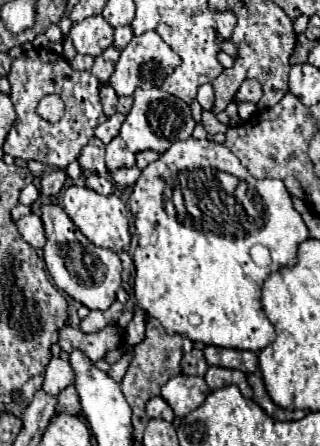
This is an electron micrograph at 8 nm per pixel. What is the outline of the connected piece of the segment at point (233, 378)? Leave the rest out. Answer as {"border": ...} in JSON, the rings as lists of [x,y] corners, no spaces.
{"border":[[[210,367],[208,373],[204,375],[204,379],[206,379],[206,383],[212,391],[222,389],[226,385],[236,385],[244,397],[248,397],[248,399],[252,397],[252,389],[250,389],[250,385],[246,381],[246,375],[242,371],[224,369],[224,367]]]}

